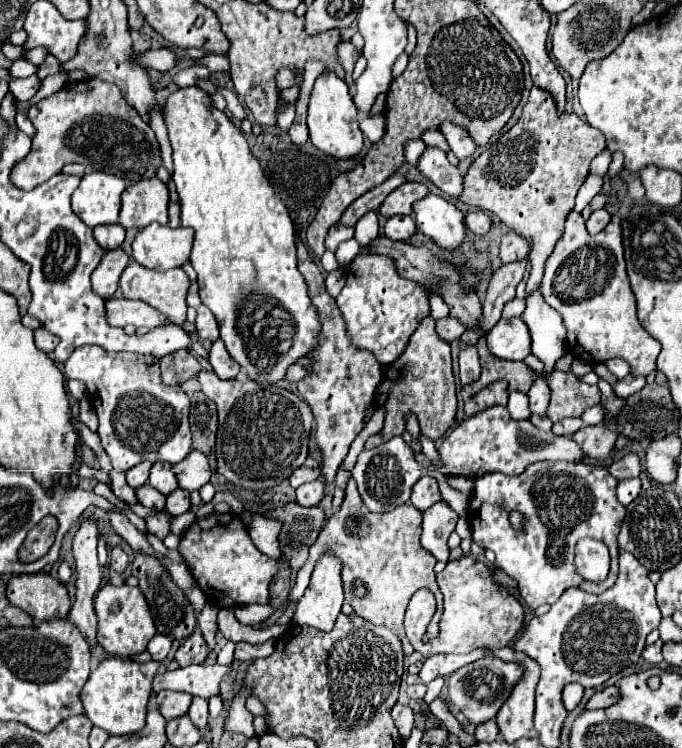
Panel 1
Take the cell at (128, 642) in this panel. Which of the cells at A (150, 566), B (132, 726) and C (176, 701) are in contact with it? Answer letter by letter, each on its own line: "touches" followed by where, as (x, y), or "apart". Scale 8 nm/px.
A: touches (149, 608)
B: touches (120, 656)
C: apart

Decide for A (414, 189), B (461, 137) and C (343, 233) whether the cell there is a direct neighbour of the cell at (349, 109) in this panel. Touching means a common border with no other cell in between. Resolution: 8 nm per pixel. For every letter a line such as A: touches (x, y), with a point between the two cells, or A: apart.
A: apart
B: apart
C: apart

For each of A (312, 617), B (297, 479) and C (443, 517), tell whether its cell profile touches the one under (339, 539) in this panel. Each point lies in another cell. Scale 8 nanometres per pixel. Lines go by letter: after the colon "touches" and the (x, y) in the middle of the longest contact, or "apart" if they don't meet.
A: touches (340, 574)
B: apart
C: touches (420, 539)

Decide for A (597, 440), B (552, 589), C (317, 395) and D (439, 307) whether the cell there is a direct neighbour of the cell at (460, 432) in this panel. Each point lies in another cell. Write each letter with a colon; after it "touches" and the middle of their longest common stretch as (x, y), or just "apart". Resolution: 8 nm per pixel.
A: touches (579, 446)
B: touches (527, 467)
C: apart
D: apart

